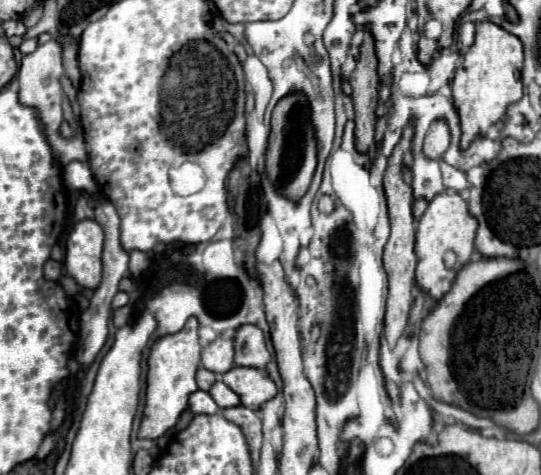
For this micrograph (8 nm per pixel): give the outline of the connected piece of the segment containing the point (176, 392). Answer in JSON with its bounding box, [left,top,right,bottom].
[139,317,201,439]

